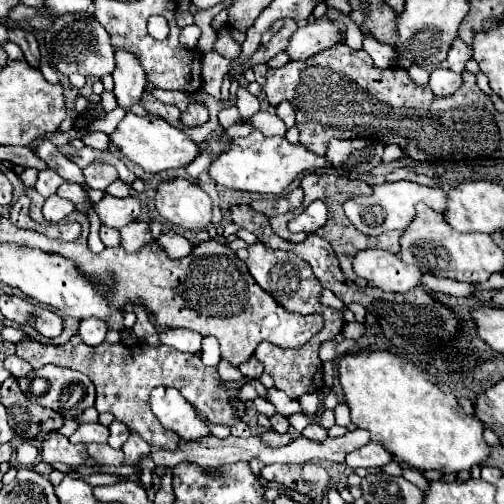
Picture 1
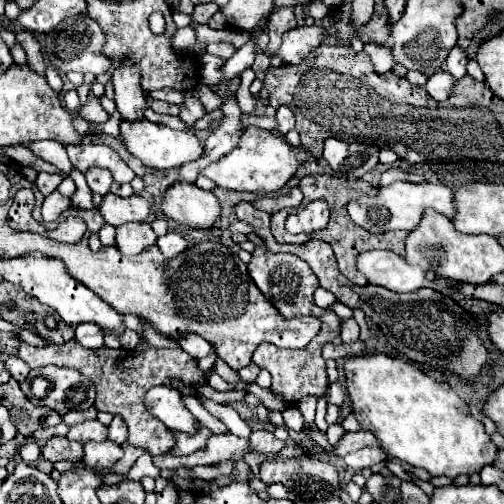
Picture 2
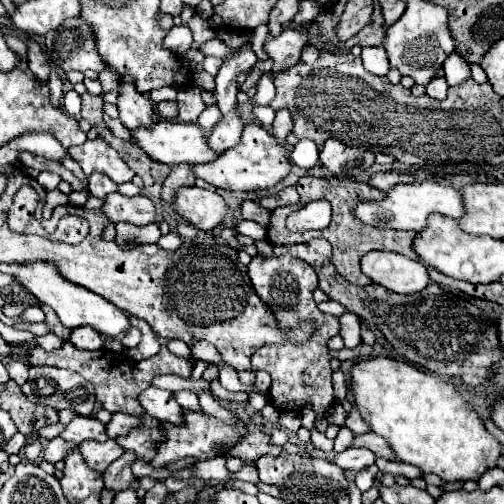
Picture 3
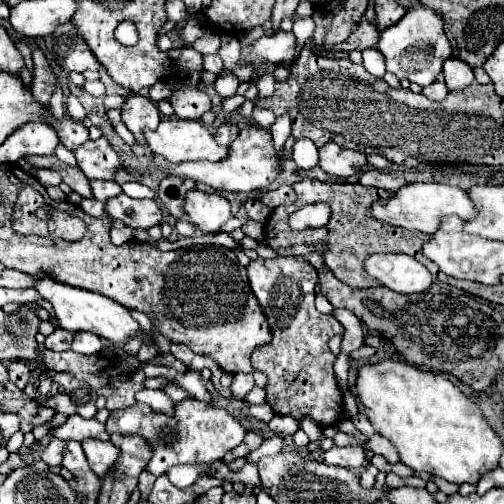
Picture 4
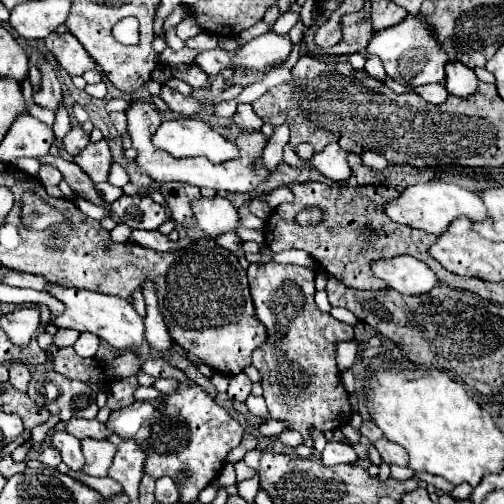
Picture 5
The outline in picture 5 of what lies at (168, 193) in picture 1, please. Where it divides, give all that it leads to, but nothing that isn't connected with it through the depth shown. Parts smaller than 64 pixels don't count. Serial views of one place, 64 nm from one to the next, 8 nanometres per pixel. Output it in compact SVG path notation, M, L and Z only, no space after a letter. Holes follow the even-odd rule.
M200 196L192 200L192 214L196 218L196 224L212 238L234 232L240 226L240 216L236 208L224 196Z

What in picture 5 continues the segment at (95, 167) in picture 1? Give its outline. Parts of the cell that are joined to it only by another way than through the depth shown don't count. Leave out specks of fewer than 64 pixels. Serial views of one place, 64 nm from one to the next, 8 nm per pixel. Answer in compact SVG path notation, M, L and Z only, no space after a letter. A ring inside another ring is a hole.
M108 182L96 184L94 188L96 188L98 196L100 196L104 202L108 202L108 204L112 204L112 200L118 200L118 198L124 194L124 192L122 192L122 188L118 188L118 186L112 186L112 184L108 184Z

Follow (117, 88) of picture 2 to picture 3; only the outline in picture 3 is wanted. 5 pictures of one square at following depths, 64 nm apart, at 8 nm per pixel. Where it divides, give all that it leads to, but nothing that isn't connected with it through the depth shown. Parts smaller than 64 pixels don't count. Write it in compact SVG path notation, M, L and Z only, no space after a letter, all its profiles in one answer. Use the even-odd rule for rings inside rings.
M124 76L120 78L118 86L118 112L120 112L120 122L126 128L138 128L138 126L152 126L152 112L154 106L152 102L136 90L134 78Z

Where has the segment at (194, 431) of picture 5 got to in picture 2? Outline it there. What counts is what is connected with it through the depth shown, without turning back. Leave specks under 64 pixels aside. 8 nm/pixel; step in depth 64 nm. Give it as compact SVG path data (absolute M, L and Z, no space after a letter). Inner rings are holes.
M114 416L112 424L108 426L108 440L114 444L122 445L128 437L128 429L124 420L120 420L120 416ZM204 428L202 432L196 432L194 436L174 432L174 436L176 436L176 448L174 448L174 450L170 450L168 454L176 454L176 456L192 454L192 452L196 452L196 450L204 448L204 444L206 444L206 440L208 440L208 436L210 436L210 434L212 434L212 432L210 432L208 428Z

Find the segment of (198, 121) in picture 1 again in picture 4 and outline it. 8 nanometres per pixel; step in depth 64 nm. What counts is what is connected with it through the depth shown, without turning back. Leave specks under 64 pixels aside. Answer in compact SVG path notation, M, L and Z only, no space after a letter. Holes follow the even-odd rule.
M196 86L176 88L170 96L170 102L174 106L176 116L182 120L198 120L204 112L208 112L212 108L206 92L198 90Z

